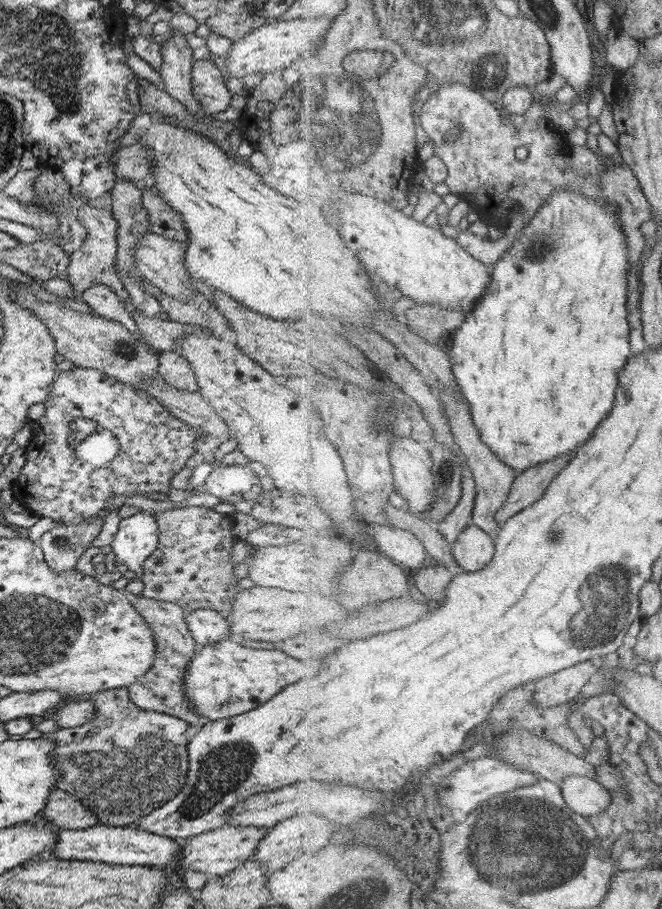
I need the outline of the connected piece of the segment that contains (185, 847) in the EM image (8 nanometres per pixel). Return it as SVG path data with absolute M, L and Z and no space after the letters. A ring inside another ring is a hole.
M227 825L197 834L179 842L182 850L180 850L177 870L179 873L195 870L195 872L203 873L207 878L222 877L241 864L251 864L254 860L254 850L265 835L267 835L265 828Z

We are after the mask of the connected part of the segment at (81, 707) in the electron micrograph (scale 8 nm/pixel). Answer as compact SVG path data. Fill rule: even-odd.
M83 698L61 704L61 707L57 707L55 711L43 715L43 719L52 720L59 729L69 729L89 723L93 715L95 715L95 706Z

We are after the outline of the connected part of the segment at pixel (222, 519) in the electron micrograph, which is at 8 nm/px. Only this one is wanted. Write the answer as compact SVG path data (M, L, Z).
M183 507L171 509L155 514L158 526L157 548L142 562L140 580L143 589L140 596L152 601L163 601L180 606L185 612L207 608L226 614L230 610L230 603L236 592L241 590L234 586L235 579L232 573L230 558L227 554L234 545L236 538L231 530L231 518L213 511L213 508Z

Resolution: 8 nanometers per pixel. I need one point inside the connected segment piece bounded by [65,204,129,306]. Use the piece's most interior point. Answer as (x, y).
(91, 265)

